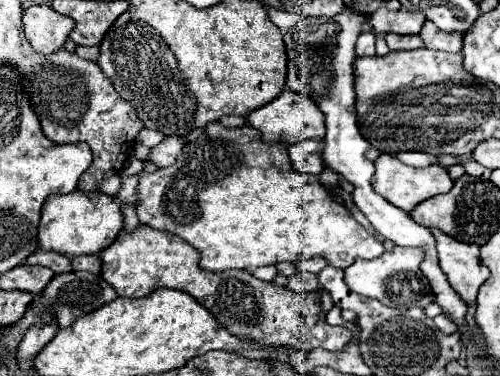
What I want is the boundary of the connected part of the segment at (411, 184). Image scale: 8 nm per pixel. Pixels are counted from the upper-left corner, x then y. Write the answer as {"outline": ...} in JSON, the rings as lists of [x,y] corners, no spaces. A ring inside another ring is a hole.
{"outline":[[[383,153],[377,161],[375,161],[375,175],[373,175],[373,189],[375,193],[379,193],[381,197],[385,197],[391,205],[403,209],[403,211],[411,211],[415,209],[421,201],[439,195],[439,193],[447,193],[453,187],[453,181],[447,173],[447,169],[439,167],[439,165],[431,165],[425,169],[415,169],[409,167],[405,163],[401,163],[397,157]]]}

